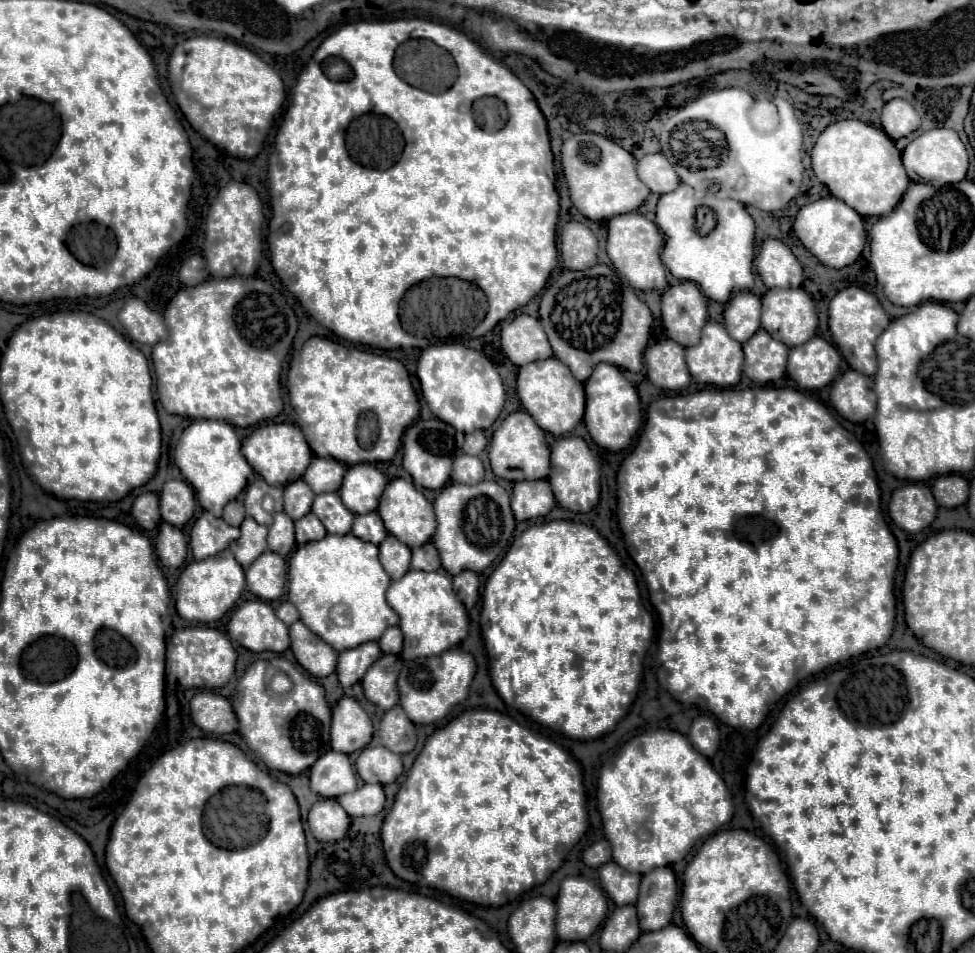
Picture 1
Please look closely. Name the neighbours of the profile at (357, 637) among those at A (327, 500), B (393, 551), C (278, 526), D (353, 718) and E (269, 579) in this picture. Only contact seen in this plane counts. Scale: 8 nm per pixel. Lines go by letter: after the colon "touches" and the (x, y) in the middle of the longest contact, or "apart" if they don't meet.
A: touches (338, 534)
B: touches (382, 564)
C: touches (291, 552)
D: apart
E: touches (287, 575)

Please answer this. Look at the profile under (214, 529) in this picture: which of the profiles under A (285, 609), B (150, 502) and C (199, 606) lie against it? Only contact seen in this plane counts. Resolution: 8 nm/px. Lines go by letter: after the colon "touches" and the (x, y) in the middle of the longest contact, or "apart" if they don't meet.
A: apart
B: apart
C: touches (209, 555)

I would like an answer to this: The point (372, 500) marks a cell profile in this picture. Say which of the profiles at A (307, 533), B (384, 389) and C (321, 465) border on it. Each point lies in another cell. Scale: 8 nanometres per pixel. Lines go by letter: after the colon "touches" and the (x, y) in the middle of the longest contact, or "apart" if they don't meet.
A: apart
B: touches (361, 463)
C: touches (343, 478)

